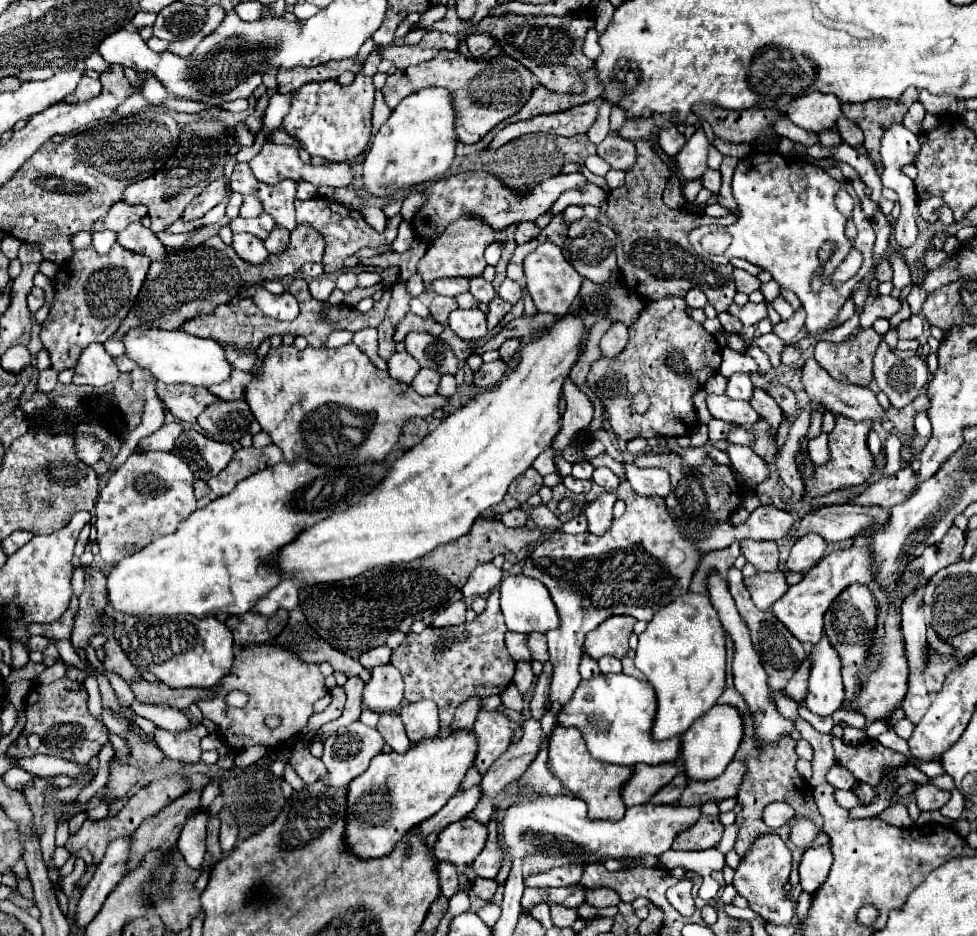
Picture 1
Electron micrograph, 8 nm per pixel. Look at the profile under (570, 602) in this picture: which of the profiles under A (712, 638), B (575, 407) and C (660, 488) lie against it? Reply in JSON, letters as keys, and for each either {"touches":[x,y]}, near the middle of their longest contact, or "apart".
{"A":{"touches":[666,605]},"B":"apart","C":{"touches":[649,495]}}

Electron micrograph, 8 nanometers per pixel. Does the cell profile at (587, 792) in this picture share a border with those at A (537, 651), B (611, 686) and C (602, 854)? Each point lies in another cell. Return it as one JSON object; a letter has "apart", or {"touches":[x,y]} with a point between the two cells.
{"A":"apart","B":{"touches":[587,748]},"C":{"touches":[593,818]}}

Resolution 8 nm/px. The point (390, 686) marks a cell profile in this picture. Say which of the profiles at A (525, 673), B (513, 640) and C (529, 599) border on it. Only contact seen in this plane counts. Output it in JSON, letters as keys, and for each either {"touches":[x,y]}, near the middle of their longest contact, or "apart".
{"A":"apart","B":"apart","C":"apart"}

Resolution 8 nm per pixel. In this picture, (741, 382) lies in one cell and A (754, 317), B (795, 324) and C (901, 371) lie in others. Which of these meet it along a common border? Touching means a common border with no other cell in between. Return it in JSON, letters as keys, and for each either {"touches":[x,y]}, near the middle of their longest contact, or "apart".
{"A":"apart","B":"apart","C":"apart"}

